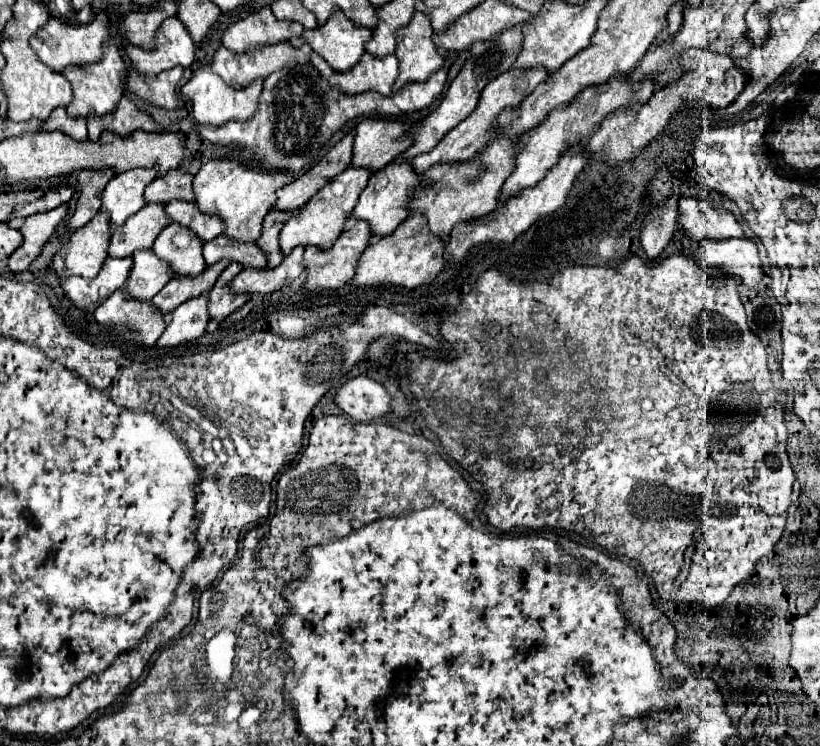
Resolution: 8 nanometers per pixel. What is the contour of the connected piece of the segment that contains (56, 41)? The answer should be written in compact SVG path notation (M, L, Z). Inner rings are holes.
M99 12L93 22L79 24L79 26L69 26L57 18L49 18L47 28L39 30L31 38L31 48L35 48L43 64L53 68L55 72L63 72L69 66L85 66L85 64L99 62L103 58L103 46L105 46L105 40L109 38L109 30L111 30L109 18L103 12Z

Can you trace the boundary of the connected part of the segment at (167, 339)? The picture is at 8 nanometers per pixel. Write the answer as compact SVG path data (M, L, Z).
M207 294L193 298L171 312L169 324L155 346L173 348L199 338L209 322L207 314Z

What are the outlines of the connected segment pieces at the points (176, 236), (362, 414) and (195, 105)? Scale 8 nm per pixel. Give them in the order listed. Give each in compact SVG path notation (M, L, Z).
M171 224L163 228L153 244L153 252L167 262L173 276L199 276L205 270L205 260L201 254L203 244L191 234L191 230Z
M357 376L337 390L335 404L357 422L371 422L391 410L391 396L383 384L367 376Z
M205 68L201 72L195 72L193 78L181 88L183 96L191 100L191 108L193 108L193 116L195 116L195 122L197 124L203 124L203 126L223 126L231 120L235 122L247 122L249 118L253 118L253 114L257 112L257 106L259 106L259 96L261 96L261 88L263 88L263 82L255 82L247 88L231 88L223 82L221 76L217 76L211 68Z

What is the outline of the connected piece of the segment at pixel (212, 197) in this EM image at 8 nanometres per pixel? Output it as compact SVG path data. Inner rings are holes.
M209 160L193 178L195 204L203 214L219 216L225 224L223 236L237 242L255 242L261 234L265 214L275 204L275 190L289 184L293 176L287 172L249 170L235 160Z

